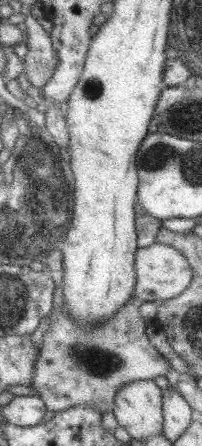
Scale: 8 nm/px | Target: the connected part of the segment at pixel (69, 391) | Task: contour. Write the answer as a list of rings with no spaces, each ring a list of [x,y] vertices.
[[[130,297],[104,324],[84,328],[78,326],[76,320],[70,318],[69,310],[61,306],[50,309],[50,314],[40,318],[40,322],[48,319],[48,328],[41,333],[42,342],[38,347],[37,360],[33,364],[32,386],[36,394],[45,403],[47,410],[54,412],[66,410],[73,406],[83,406],[98,412],[111,410],[114,397],[119,388],[135,380],[150,380],[156,376],[162,376],[169,368],[167,361],[150,345],[144,333],[146,325],[138,314],[138,307],[135,305],[134,297]]]

